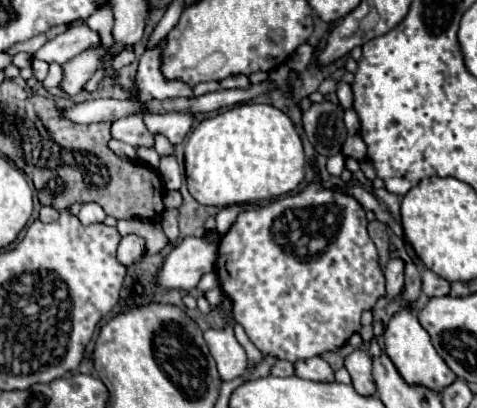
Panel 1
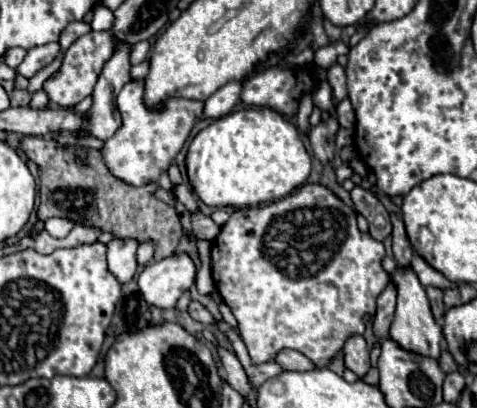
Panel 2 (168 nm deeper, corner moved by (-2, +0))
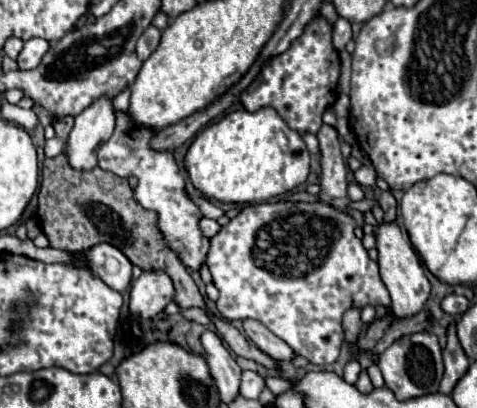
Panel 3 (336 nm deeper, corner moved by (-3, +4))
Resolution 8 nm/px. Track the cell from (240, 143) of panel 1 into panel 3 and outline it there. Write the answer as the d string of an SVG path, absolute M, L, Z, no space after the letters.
M263 107L255 113L233 111L221 121L211 123L201 129L185 155L185 167L189 171L191 183L207 197L221 203L259 203L271 197L281 197L297 185L301 185L309 175L309 151L303 137L291 129L273 107Z

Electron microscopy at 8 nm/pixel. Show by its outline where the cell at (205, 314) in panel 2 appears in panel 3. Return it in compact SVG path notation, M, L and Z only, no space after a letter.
M61 153L59 157L53 157L53 163L49 163L49 173L43 173L41 189L39 189L39 221L43 231L47 233L51 247L65 249L65 251L81 251L87 247L93 247L97 243L111 243L119 247L133 265L139 265L143 271L147 269L163 269L171 275L175 285L175 301L183 309L199 307L207 313L211 323L217 329L217 335L227 343L237 355L245 359L253 359L265 367L273 367L275 361L261 353L253 343L247 341L247 337L237 331L229 321L221 319L213 311L207 309L203 295L199 293L197 285L193 283L191 275L183 267L177 253L167 245L165 235L157 227L157 213L143 209L127 183L127 179L121 179L113 173L103 171L101 167L93 167L89 171L77 171L69 165L67 155Z

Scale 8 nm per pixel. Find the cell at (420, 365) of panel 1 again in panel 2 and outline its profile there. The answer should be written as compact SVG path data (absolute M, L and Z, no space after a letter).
M396 267L394 273L390 273L390 283L396 287L396 315L390 327L390 337L404 347L406 351L416 351L420 355L428 355L438 359L440 357L440 339L442 339L442 329L432 317L430 303L426 297L426 291L418 279L418 275L410 267Z

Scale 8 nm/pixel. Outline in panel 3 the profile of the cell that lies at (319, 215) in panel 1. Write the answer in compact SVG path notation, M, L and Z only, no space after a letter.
M277 201L247 205L211 239L207 265L219 289L217 309L221 317L255 319L313 365L329 365L339 357L343 345L341 317L345 311L365 305L389 307L389 293L379 277L377 261L371 261L361 239L355 237L355 219L329 203L315 201Z

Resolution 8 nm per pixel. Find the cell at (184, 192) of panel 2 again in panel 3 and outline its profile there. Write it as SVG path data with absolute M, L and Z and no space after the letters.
M201 217L201 221L199 221L199 227L201 227L201 233L207 237L207 239L211 239L221 227L219 227L219 223L217 221L213 221L213 219L207 219L207 217Z

